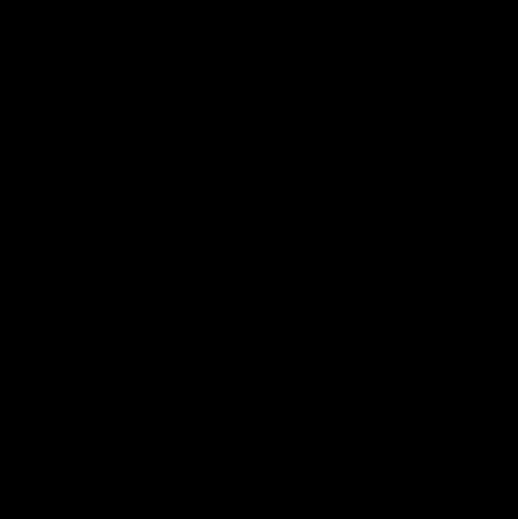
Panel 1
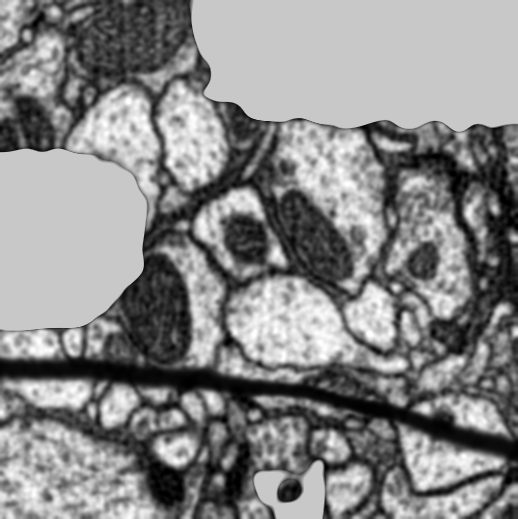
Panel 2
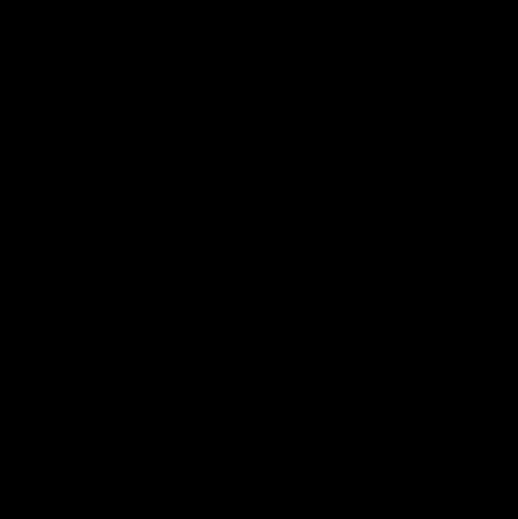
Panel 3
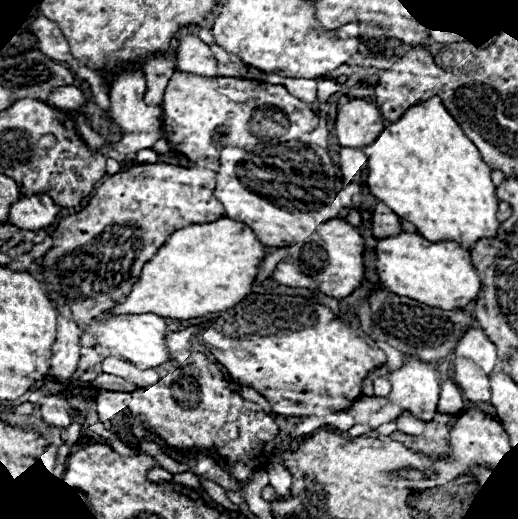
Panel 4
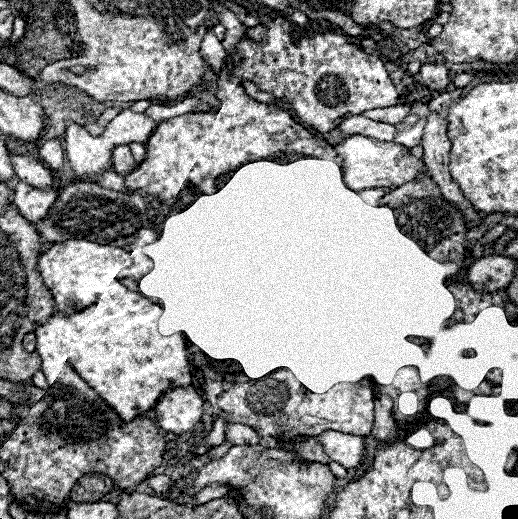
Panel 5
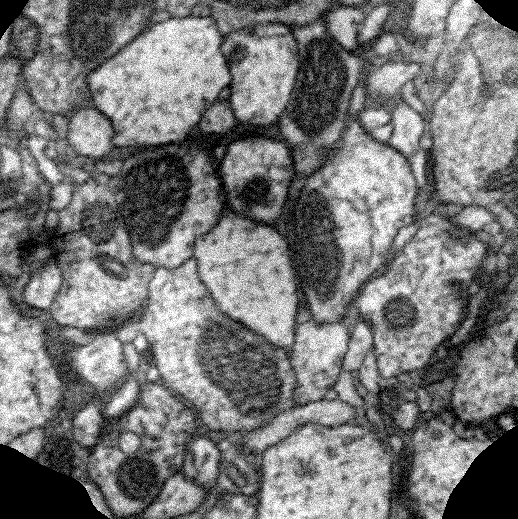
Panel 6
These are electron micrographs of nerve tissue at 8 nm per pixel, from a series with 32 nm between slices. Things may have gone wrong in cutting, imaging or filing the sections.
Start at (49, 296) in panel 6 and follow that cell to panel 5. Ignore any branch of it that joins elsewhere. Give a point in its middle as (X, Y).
(347, 449)

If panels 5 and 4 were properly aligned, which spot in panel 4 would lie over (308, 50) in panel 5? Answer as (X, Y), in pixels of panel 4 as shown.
(203, 436)

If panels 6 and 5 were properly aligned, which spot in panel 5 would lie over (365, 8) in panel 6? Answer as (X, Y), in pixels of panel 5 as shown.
(15, 179)

